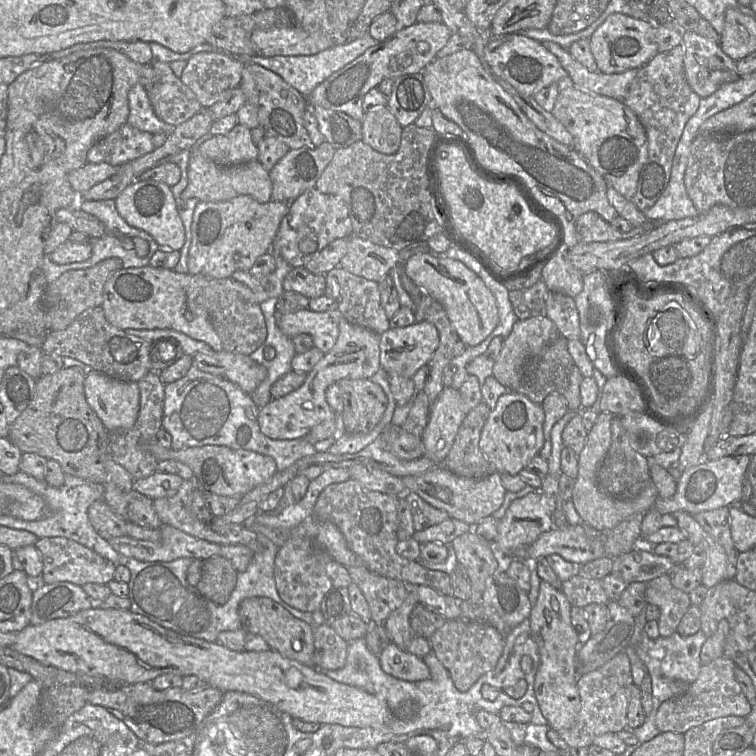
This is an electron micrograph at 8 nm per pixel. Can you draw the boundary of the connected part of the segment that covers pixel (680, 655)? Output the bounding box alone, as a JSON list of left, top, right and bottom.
[632,629,707,744]

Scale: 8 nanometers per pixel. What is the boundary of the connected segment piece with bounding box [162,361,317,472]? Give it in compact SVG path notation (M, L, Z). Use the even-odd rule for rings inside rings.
M193 361L192 367L183 378L165 385L162 427L171 435L171 448L174 450L215 445L234 450L253 451L273 458L279 472L286 470L299 459L317 453L314 445L306 438L274 440L264 435L258 421L260 410L252 395L246 394L239 386L227 379L199 370Z

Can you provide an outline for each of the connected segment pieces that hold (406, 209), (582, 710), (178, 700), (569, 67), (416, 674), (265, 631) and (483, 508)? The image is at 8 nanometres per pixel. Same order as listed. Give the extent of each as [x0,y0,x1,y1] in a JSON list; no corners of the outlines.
[[315,124,440,251],[547,651,633,749],[87,682,223,744],[540,41,640,101],[379,643,430,681],[238,597,315,667],[402,466,506,527]]

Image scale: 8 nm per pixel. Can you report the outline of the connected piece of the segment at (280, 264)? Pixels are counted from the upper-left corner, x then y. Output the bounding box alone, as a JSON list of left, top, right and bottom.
[232,241,292,303]

